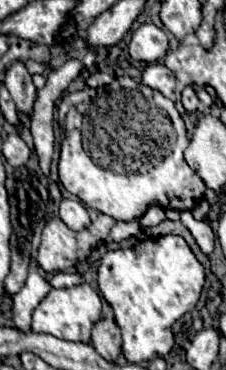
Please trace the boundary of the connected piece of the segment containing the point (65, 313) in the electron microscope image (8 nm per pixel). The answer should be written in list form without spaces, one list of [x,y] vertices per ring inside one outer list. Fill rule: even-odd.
[[[81,284],[81,286],[65,288],[65,290],[53,288],[39,302],[39,306],[33,310],[31,330],[53,334],[61,340],[73,340],[73,342],[89,344],[91,342],[91,328],[99,318],[101,318],[101,298],[89,284]]]

